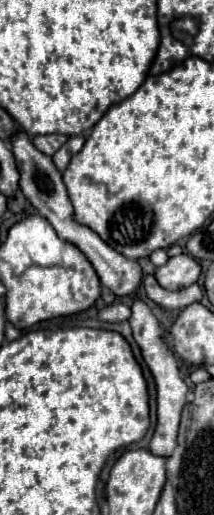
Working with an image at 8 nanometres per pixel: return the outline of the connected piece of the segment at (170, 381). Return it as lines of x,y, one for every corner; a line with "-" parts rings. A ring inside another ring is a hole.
136,300
132,306
132,316
130,316
130,326
132,326
132,334
136,344
140,346
142,358
154,378
156,384
156,404
158,404
158,422
156,422
156,430
154,436
150,440
150,452
158,454
158,456
170,456
174,446
176,446
176,434
178,434
178,424
180,424
180,412
184,408
184,398
188,392
186,382
180,378
178,372
178,364
176,358
172,356
172,352
168,350
168,344
164,340
164,328
158,324
158,320
152,316
150,308

